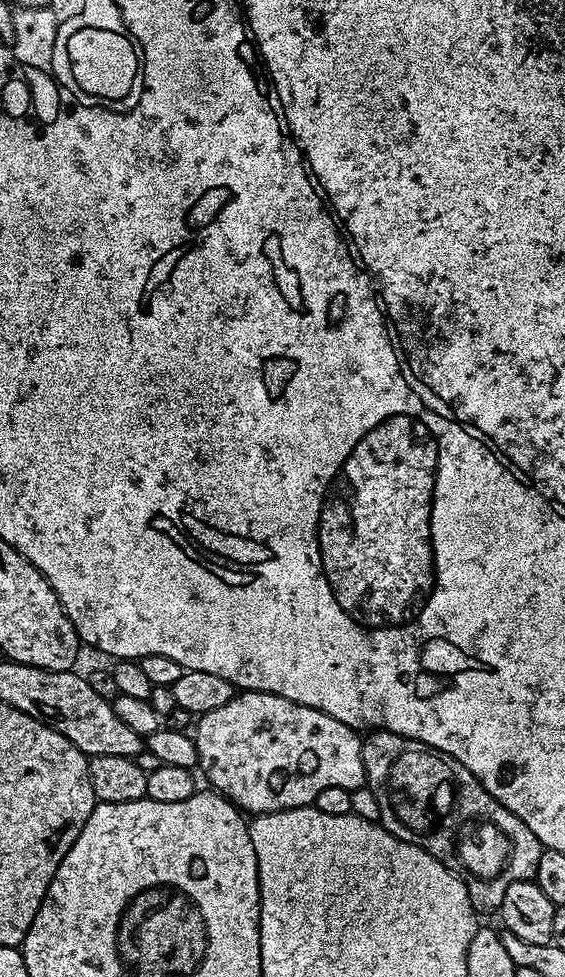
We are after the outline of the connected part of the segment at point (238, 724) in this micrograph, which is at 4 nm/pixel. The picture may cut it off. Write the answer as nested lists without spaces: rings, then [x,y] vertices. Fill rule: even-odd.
[[[244,690],[233,695],[226,706],[205,712],[197,720],[200,721],[196,724],[194,739],[199,771],[204,771],[205,778],[212,783],[209,785],[215,791],[228,797],[245,814],[306,808],[315,805],[318,794],[329,786],[350,789],[365,787],[364,746],[361,737],[356,737],[359,736],[357,729],[338,722],[338,718],[316,708],[269,692]]]

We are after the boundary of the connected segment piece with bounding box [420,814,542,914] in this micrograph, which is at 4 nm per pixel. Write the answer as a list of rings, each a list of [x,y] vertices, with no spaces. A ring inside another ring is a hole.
[[[478,814],[478,816],[470,816],[470,818],[462,818],[460,820],[460,826],[454,826],[454,832],[450,834],[450,840],[452,840],[452,844],[450,844],[450,852],[446,854],[446,856],[442,856],[442,854],[438,854],[434,850],[428,851],[428,846],[421,846],[422,850],[426,850],[431,856],[434,858],[438,858],[438,862],[442,862],[446,865],[446,867],[451,870],[458,879],[466,886],[466,890],[470,894],[470,902],[472,903],[472,907],[476,909],[477,913],[484,914],[484,906],[482,904],[486,904],[486,914],[495,913],[502,906],[502,898],[506,894],[506,890],[510,885],[514,882],[522,882],[523,880],[535,881],[536,871],[538,870],[538,858],[540,857],[542,851],[542,845],[538,842],[538,838],[536,835],[531,832],[528,836],[524,836],[524,838],[520,838],[522,840],[522,846],[520,846],[520,842],[516,840],[514,842],[514,838],[512,838],[512,830],[508,830],[508,828],[502,828],[502,830],[506,830],[508,832],[508,842],[506,842],[506,852],[504,852],[504,858],[502,858],[502,862],[500,862],[500,878],[498,876],[494,876],[494,874],[490,874],[490,876],[484,876],[484,874],[478,874],[478,872],[474,872],[470,866],[468,866],[468,862],[466,862],[466,858],[464,858],[464,854],[462,854],[462,842],[464,842],[464,836],[466,834],[472,834],[472,832],[478,832],[478,830],[482,830],[482,828],[492,828],[492,830],[498,830],[500,826],[494,822],[494,820],[490,820],[490,818],[486,818],[486,816],[482,816],[482,814]]]

